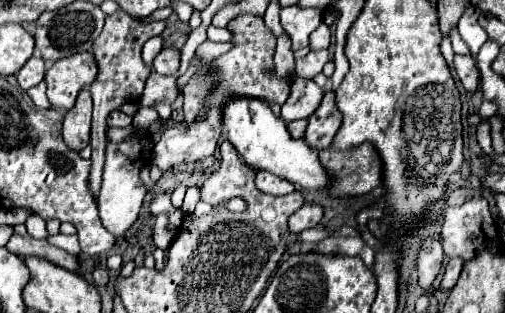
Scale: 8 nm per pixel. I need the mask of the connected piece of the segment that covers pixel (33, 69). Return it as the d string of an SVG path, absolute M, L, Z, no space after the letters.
M35 53L35 55L19 69L19 73L17 73L19 87L25 89L25 91L27 91L29 87L41 83L43 77L45 77L45 65L43 65L43 59L41 59L37 53Z

